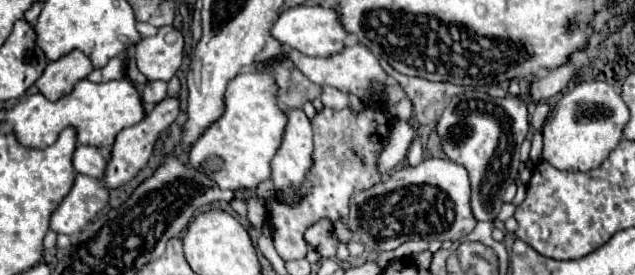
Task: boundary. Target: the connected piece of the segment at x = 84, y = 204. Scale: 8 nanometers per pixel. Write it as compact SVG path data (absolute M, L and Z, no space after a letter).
M76 174L70 194L54 210L50 228L56 234L76 234L80 232L106 204L110 192L98 178Z

